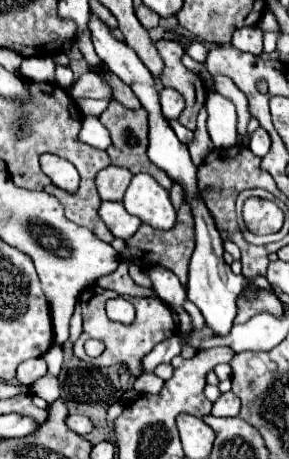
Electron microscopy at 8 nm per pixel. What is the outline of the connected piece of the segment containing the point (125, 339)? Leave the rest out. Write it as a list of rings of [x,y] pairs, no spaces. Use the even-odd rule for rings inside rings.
[[[92,287],[88,291],[82,293],[80,297],[80,305],[82,305],[82,317],[84,317],[84,331],[82,335],[78,337],[78,341],[74,343],[74,355],[86,363],[92,363],[92,365],[98,365],[98,367],[110,367],[110,365],[116,365],[116,363],[128,363],[128,369],[134,377],[138,377],[142,373],[142,367],[140,367],[140,359],[150,353],[158,343],[162,343],[164,339],[172,337],[176,333],[176,325],[174,325],[174,317],[172,317],[172,311],[170,307],[160,301],[158,297],[130,297],[123,296],[130,301],[136,309],[136,319],[134,323],[130,325],[124,325],[124,323],[114,323],[106,317],[106,301],[110,299],[110,291],[102,291],[100,287]],[[88,339],[98,339],[104,343],[104,353],[100,357],[86,357],[86,353],[82,351],[82,345],[84,341]]]

